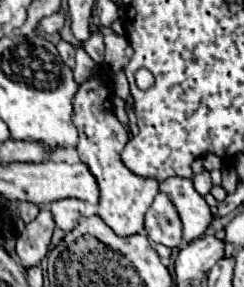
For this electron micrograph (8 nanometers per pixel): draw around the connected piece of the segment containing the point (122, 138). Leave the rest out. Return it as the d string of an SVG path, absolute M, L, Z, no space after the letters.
M93 76L91 80L79 86L79 92L75 94L75 124L79 128L77 154L99 184L97 216L119 236L143 234L145 232L143 216L159 192L159 182L139 180L139 176L129 172L121 162L119 154L127 144L129 136L125 126L113 114L111 106L113 106L113 92L101 76Z

